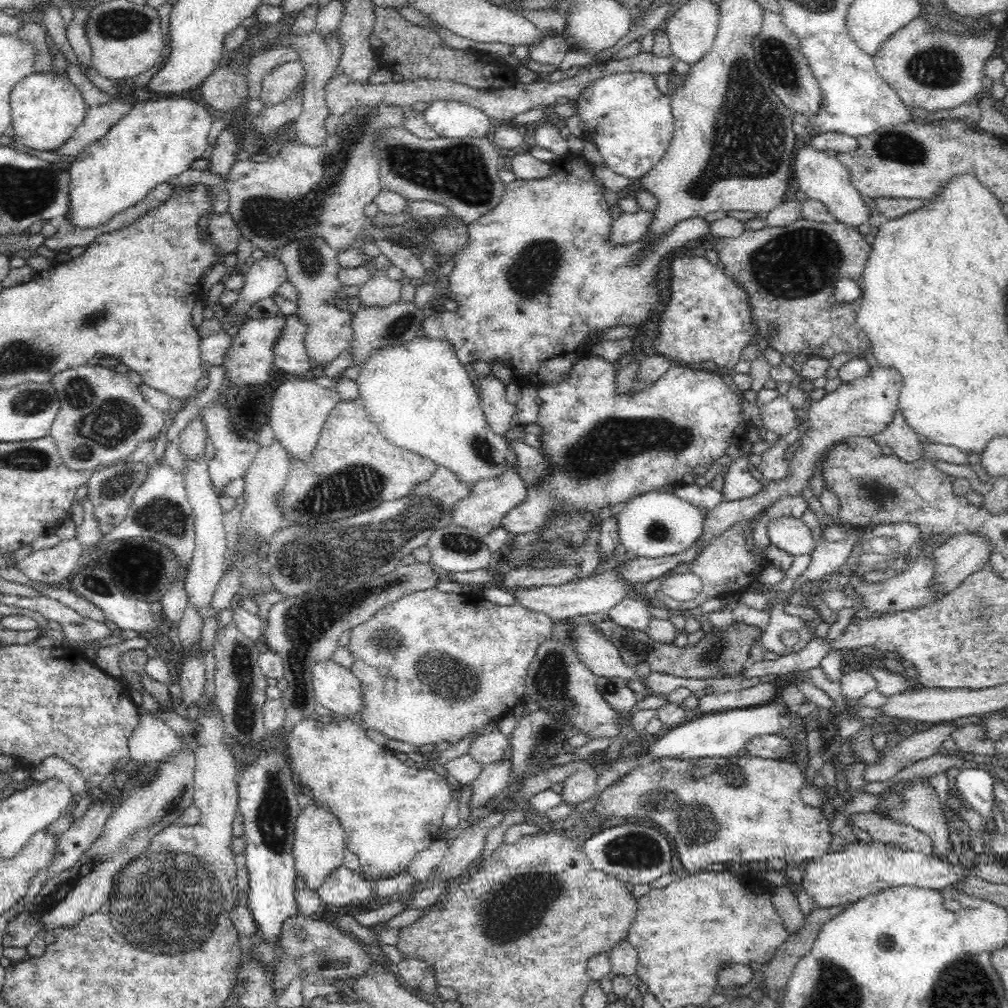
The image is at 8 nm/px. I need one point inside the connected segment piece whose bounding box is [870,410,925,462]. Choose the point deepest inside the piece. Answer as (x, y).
(900, 437)

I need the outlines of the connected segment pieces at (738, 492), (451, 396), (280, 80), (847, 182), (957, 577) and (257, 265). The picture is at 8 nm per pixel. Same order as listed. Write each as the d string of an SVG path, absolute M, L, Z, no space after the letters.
M746 442L740 446L739 457L729 465L724 478L722 497L724 501L733 502L752 498L764 490L764 483L756 480L748 466L748 456L752 454L752 443Z
M413 338L396 345L374 349L358 376L357 390L368 418L384 438L410 452L426 456L437 466L447 468L460 481L474 484L485 477L497 476L506 464L508 442L492 431L480 406L480 396L451 343L442 338Z
M301 60L284 63L272 70L261 83L260 102L270 108L292 97L298 84L305 76L305 68Z
M810 146L798 149L792 162L792 176L798 182L800 189L807 194L807 198L824 203L825 210L834 215L838 222L850 226L870 222L871 214L866 205L867 199L860 195L857 188L854 188L848 171L836 157L829 158L826 153Z
M965 533L950 538L934 548L939 558L939 572L947 584L962 584L965 578L983 570L992 554L991 544L982 535Z
M266 255L264 259L256 260L250 268L247 268L246 274L242 276L241 289L237 290L238 300L231 307L224 308L225 314L228 314L228 312L231 312L231 314L244 313L245 322L245 313L250 311L252 304L263 299L271 298L279 286L286 281L288 281L287 270L279 257L276 257L276 255Z

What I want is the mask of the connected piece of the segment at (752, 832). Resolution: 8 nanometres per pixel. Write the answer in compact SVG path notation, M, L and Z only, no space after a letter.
M763 757L688 759L646 763L630 770L616 784L599 791L590 801L594 818L632 818L648 820L661 826L674 840L682 867L691 874L708 870L712 864L726 864L734 858L748 862L784 858L790 866L802 867L802 862L820 858L830 849L830 824L818 807L808 808L800 802L798 792L807 784L802 770L793 761L764 760Z

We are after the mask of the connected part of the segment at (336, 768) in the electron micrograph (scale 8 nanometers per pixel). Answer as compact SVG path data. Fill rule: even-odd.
M316 717L300 720L289 734L286 746L291 756L291 768L300 778L301 786L310 788L311 800L325 806L342 825L345 834L345 848L356 854L359 870L369 881L390 878L403 872L412 859L430 848L442 833L442 816L451 802L450 787L446 780L433 770L408 768L404 762L390 754L385 746L372 744L366 734L366 727L340 719L323 723Z

